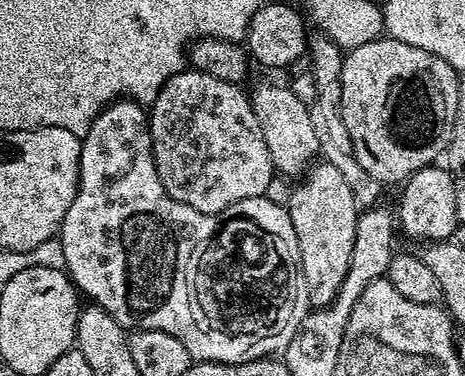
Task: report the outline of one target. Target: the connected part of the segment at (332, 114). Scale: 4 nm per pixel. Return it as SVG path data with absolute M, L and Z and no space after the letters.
M329 35L311 36L308 41L308 71L316 79L316 101L310 107L312 115L312 128L316 130L318 140L318 151L321 160L325 164L336 167L340 175L352 187L352 195L360 207L374 207L379 204L378 196L384 192L381 181L372 179L354 154L352 139L348 135L348 127L344 127L344 115L340 111L340 71L342 70L342 58L344 49L341 49L339 42Z

